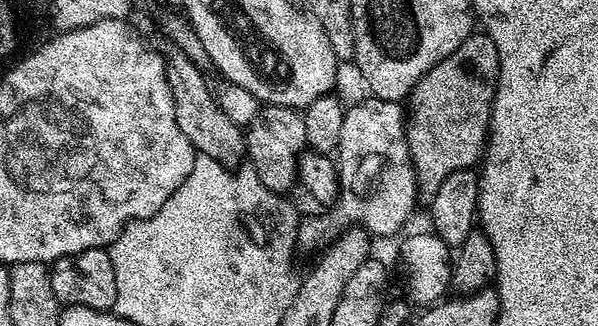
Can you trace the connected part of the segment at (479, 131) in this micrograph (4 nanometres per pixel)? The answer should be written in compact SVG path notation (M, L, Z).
M474 33L464 39L439 65L435 65L413 87L407 96L405 115L405 141L409 146L409 161L415 176L415 187L422 200L432 199L435 189L443 185L443 177L456 171L476 168L482 162L489 138L489 118L493 108L493 95L497 91L499 53L495 41L484 33Z

